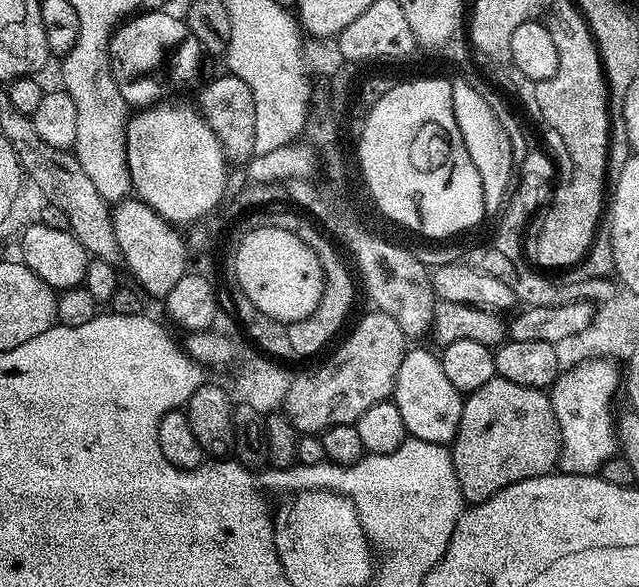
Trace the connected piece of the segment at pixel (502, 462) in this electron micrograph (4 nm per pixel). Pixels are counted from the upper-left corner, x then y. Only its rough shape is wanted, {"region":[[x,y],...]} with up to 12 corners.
{"region":[[495,376],[452,443],[470,504],[555,473],[549,393]]}

